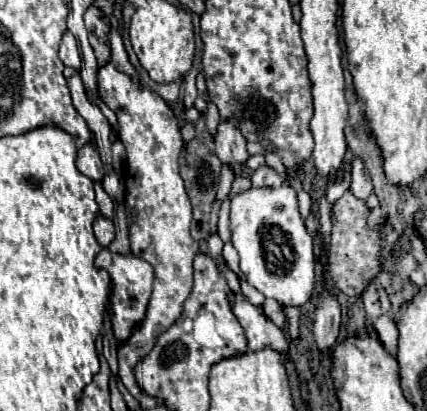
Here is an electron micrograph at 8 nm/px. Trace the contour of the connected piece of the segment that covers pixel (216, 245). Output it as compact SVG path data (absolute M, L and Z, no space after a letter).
M211 234L209 240L207 240L207 244L209 244L209 254L211 254L213 258L217 258L217 260L223 260L223 256L221 256L221 250L223 250L221 238L219 238L217 234Z

